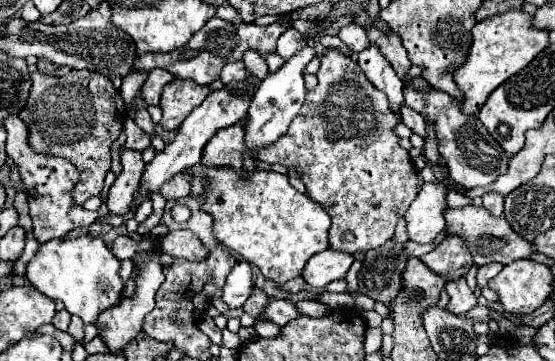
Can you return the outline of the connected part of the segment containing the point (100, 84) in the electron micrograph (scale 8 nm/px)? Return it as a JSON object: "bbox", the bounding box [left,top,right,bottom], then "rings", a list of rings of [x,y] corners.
{"bbox":[19,70,127,204],"rings":[[[71,70],[69,74],[59,76],[59,78],[47,76],[41,72],[33,72],[31,74],[31,92],[29,92],[25,108],[19,112],[19,118],[29,128],[29,146],[33,148],[33,152],[61,156],[77,168],[79,180],[73,188],[75,204],[83,204],[85,200],[101,194],[105,174],[111,168],[111,152],[109,152],[111,142],[121,134],[123,122],[127,118],[127,106],[107,76],[101,76],[101,74],[89,72],[89,70]]]}

